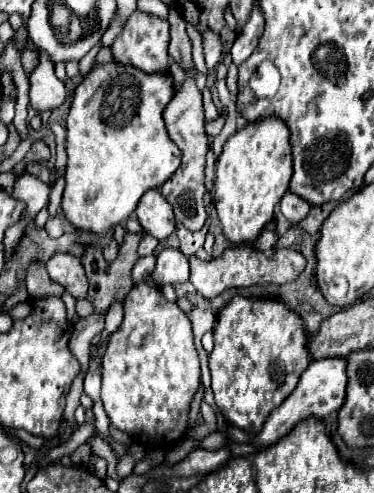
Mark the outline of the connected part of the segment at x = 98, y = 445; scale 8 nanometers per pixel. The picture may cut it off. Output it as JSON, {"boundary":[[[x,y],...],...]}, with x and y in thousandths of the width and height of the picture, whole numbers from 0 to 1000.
{"boundary":[[[257,882],[243,886],[241,903],[246,917],[254,923],[267,925],[286,935],[286,963],[289,947],[294,947],[294,943],[299,943],[299,951],[310,951],[316,933],[310,931],[307,921],[302,919],[291,903],[286,903],[273,890],[267,890]]]}

